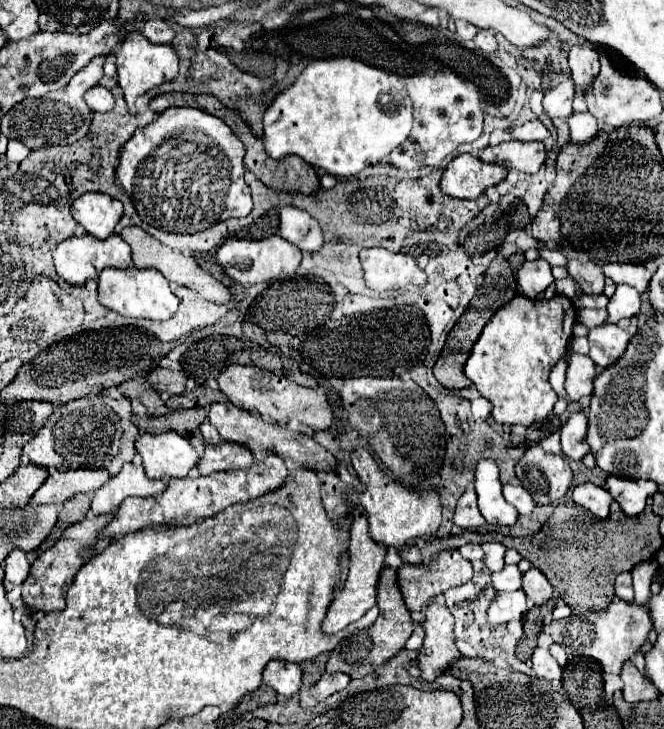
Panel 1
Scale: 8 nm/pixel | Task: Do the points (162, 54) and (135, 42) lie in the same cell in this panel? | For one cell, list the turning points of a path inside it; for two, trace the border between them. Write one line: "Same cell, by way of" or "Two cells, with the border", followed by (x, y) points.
Same cell, by way of (149, 50)

